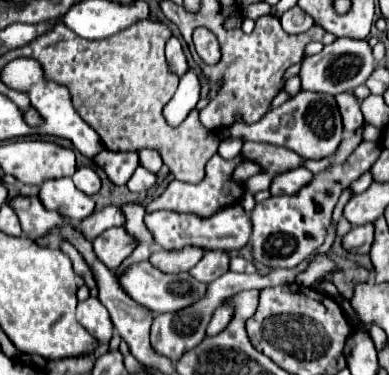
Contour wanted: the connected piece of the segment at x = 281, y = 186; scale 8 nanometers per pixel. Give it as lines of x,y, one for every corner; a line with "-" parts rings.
296,168
290,172
280,174
274,182
272,182
272,196
280,196
280,194
296,194
300,188
304,188
306,184
310,184
314,178
314,174
306,168

